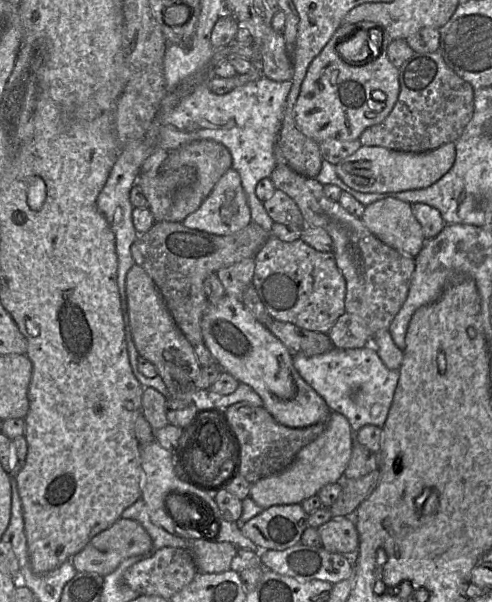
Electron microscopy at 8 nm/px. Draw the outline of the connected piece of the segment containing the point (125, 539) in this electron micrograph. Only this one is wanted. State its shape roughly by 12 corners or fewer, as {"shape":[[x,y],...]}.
{"shape":[[120,518],[70,562],[105,577],[125,559],[145,554],[152,539]]}

